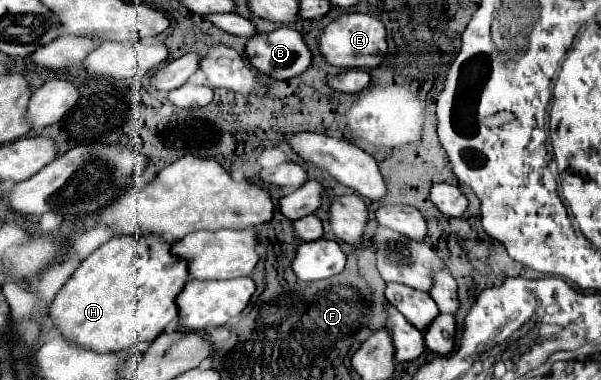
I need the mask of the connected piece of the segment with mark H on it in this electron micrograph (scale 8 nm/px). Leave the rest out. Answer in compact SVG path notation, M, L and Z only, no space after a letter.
M158 235L136 237L112 237L108 243L100 245L88 259L80 263L74 275L58 291L50 303L50 319L58 333L78 347L90 347L98 353L120 353L144 341L154 341L164 327L178 317L178 307L174 303L176 295L182 291L188 279L186 261L176 259L170 253L170 243Z

